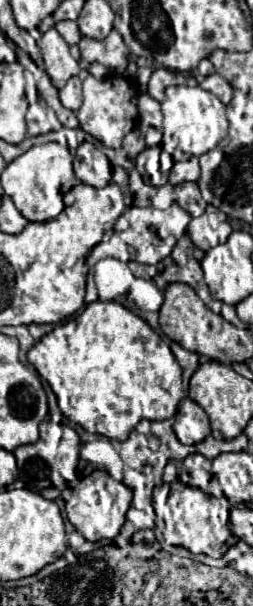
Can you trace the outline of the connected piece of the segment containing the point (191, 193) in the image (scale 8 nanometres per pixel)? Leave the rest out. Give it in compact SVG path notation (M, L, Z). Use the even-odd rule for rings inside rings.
M185 182L175 186L175 194L177 194L177 204L191 216L201 216L205 212L207 202L203 200L199 186L195 182Z

